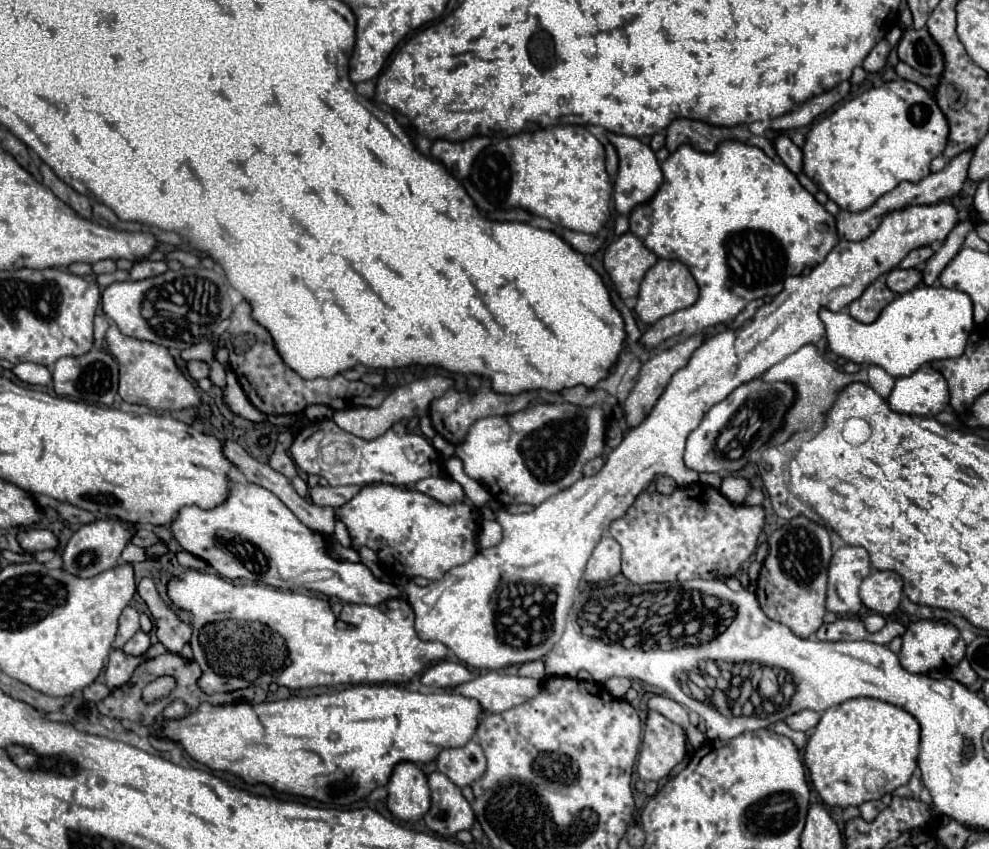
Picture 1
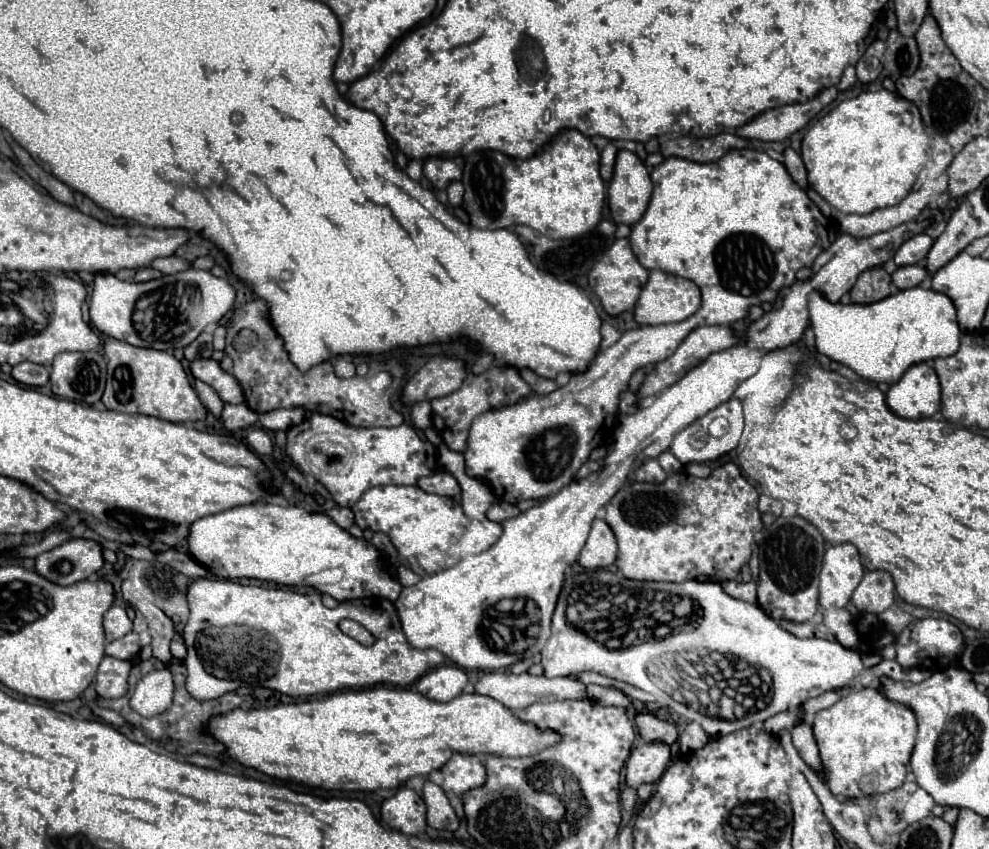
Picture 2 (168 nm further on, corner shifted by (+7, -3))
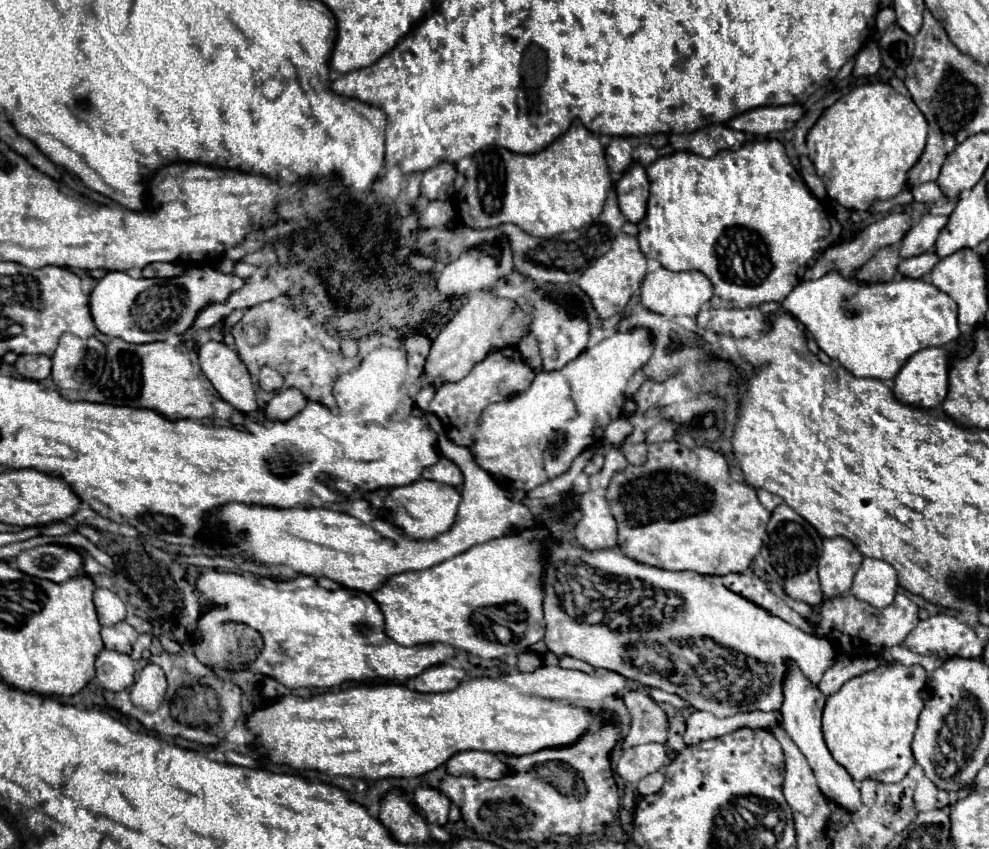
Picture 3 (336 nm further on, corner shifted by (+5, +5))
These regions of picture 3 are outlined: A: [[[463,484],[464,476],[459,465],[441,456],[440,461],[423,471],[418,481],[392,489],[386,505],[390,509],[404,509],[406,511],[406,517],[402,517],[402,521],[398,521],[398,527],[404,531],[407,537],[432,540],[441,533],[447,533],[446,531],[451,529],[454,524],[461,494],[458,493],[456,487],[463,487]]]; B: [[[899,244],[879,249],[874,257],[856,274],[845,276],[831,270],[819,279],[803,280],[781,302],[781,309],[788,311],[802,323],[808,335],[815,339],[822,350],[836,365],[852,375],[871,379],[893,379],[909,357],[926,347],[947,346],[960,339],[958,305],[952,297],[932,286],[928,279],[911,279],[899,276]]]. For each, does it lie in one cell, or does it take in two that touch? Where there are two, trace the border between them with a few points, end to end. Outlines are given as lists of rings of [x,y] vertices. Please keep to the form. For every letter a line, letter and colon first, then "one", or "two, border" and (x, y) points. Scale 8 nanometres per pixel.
A: two, border (421, 478), (437, 480), (455, 487)
B: two, border (853, 276), (860, 281), (887, 281), (899, 276)

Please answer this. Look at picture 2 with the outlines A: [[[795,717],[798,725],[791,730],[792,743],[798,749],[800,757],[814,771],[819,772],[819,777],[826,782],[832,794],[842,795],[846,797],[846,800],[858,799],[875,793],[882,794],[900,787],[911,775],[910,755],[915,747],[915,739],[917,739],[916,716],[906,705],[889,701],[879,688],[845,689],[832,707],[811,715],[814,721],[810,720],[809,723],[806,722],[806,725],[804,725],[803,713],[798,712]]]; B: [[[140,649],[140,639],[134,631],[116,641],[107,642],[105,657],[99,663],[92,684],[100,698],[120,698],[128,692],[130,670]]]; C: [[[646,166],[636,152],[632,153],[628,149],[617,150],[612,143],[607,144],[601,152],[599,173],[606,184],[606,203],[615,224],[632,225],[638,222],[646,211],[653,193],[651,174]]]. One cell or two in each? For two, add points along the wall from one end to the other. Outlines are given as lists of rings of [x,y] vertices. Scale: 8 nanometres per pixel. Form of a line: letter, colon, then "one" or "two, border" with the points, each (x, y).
A: two, border (809, 722), (821, 764), (821, 769), (818, 771)
B: two, border (105, 655), (119, 658), (133, 661)
C: two, border (617, 150), (612, 175), (606, 185)

